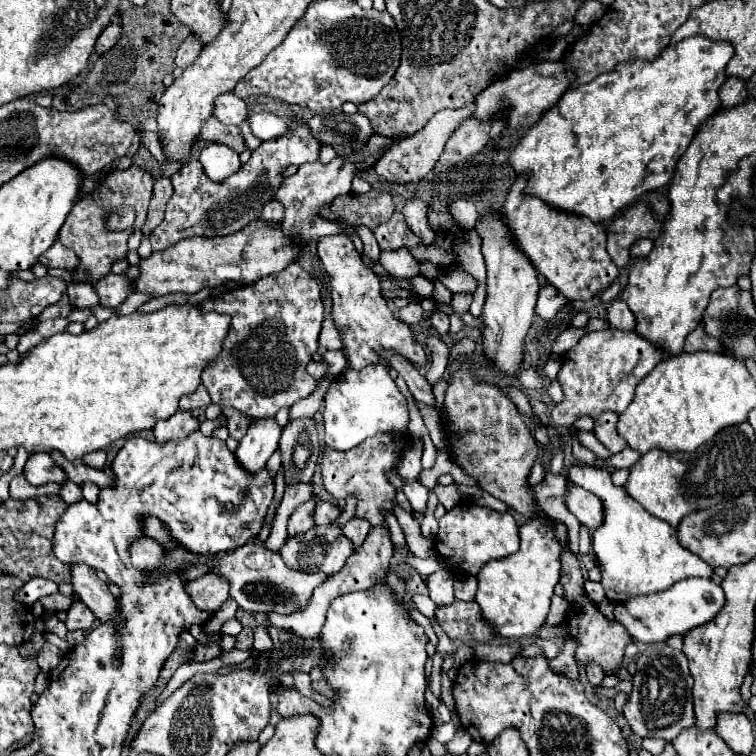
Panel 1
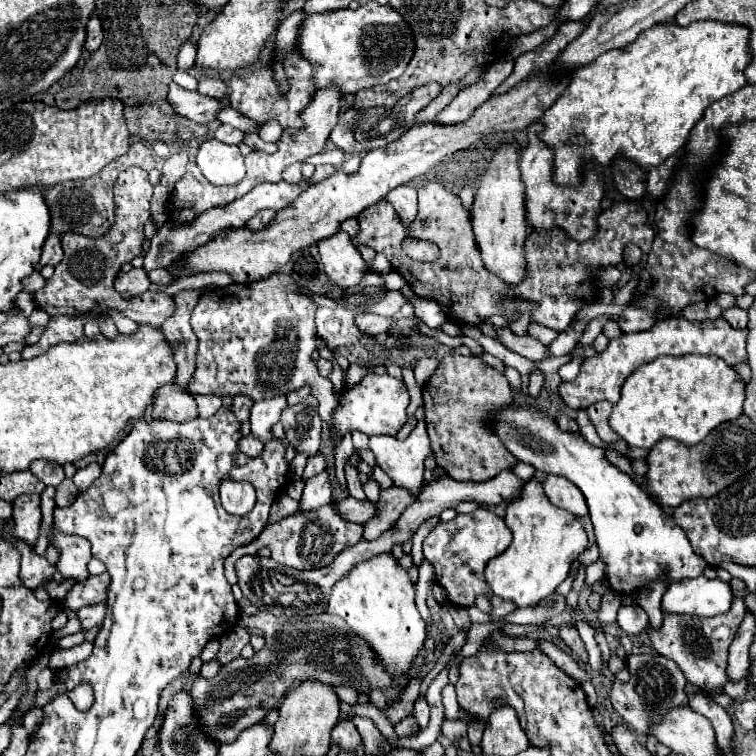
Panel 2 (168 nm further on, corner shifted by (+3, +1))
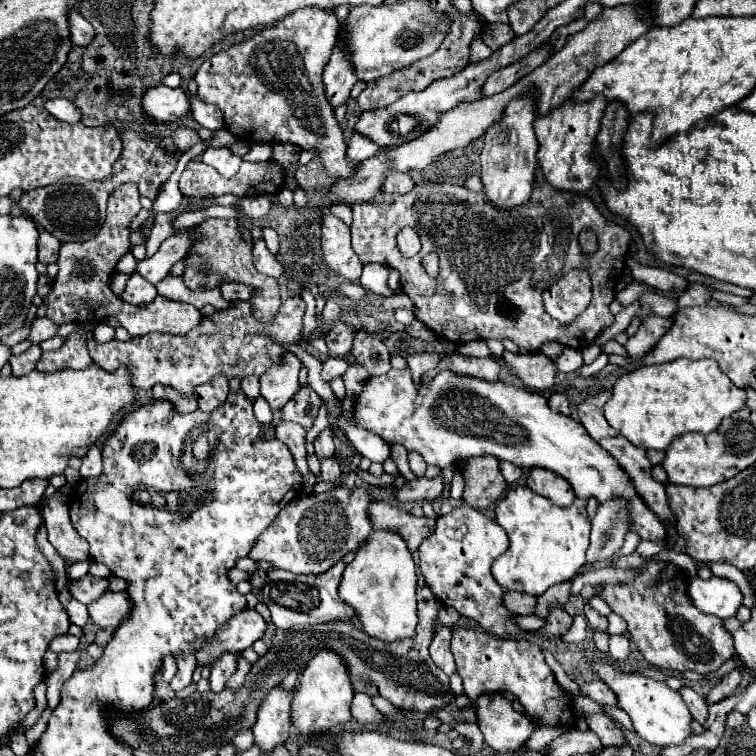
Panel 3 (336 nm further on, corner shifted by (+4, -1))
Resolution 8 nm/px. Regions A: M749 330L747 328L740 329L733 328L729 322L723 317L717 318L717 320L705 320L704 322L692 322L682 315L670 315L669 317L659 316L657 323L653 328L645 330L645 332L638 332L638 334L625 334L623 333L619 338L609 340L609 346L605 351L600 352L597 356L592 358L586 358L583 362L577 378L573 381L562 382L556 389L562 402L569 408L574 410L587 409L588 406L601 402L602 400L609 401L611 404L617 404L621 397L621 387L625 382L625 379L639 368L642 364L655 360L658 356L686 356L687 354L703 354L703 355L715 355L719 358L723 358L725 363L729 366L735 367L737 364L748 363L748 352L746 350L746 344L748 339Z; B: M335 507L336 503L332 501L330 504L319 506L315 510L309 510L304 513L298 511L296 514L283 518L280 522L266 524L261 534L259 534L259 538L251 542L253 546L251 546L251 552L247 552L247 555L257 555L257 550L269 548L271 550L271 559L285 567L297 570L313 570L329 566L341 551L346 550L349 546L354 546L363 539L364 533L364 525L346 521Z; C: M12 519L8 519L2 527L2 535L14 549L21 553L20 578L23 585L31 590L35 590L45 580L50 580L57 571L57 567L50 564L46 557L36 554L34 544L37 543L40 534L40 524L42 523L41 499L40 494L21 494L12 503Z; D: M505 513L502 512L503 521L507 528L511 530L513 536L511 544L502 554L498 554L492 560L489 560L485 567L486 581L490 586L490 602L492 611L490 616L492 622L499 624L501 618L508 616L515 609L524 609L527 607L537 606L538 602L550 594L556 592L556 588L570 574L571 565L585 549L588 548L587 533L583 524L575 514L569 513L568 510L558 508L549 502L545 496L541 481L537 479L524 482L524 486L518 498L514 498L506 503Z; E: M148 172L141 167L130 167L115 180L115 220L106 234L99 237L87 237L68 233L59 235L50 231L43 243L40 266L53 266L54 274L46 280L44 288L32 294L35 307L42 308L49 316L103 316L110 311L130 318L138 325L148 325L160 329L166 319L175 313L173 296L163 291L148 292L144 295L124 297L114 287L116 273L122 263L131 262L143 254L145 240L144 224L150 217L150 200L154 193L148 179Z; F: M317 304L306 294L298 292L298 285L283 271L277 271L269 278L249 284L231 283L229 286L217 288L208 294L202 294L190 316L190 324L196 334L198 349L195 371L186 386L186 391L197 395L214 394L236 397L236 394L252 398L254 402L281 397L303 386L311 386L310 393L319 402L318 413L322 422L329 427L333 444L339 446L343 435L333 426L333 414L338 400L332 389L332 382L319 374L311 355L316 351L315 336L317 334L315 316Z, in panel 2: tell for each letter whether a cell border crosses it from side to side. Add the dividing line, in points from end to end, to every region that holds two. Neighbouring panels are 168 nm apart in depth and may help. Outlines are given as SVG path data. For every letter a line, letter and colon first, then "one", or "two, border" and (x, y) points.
A: one
B: one
C: two, border (12, 519), (13, 529), (11, 532), (17, 538), (33, 547)
D: two, border (492, 595), (510, 600), (516, 608)
E: two, border (61, 235), (63, 256), (56, 266)
F: one

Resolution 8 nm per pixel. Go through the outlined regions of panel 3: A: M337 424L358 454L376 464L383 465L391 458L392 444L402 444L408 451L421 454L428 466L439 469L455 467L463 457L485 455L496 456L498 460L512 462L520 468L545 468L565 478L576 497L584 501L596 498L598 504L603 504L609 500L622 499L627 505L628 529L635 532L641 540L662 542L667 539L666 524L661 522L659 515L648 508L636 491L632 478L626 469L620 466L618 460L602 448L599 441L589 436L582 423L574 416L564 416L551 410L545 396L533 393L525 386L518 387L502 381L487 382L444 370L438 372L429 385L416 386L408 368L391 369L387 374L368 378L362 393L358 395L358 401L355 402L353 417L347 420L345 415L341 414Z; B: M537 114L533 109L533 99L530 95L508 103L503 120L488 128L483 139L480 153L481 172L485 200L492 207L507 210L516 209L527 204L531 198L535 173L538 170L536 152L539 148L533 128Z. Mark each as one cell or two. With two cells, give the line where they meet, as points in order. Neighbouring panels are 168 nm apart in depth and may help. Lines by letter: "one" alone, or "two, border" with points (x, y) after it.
A: two, border (352, 417), (358, 425), (375, 433), (390, 445)
B: one

